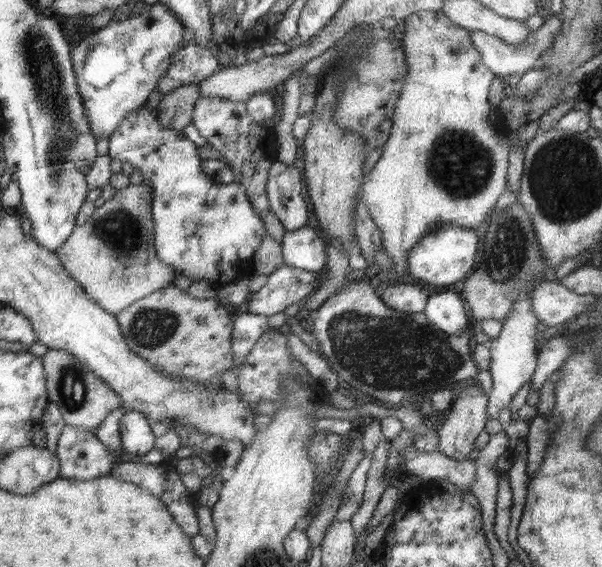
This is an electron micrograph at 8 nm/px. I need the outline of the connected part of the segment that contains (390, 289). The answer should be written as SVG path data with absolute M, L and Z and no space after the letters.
M381 282L375 290L388 307L404 313L424 311L428 296L419 286L406 283Z

